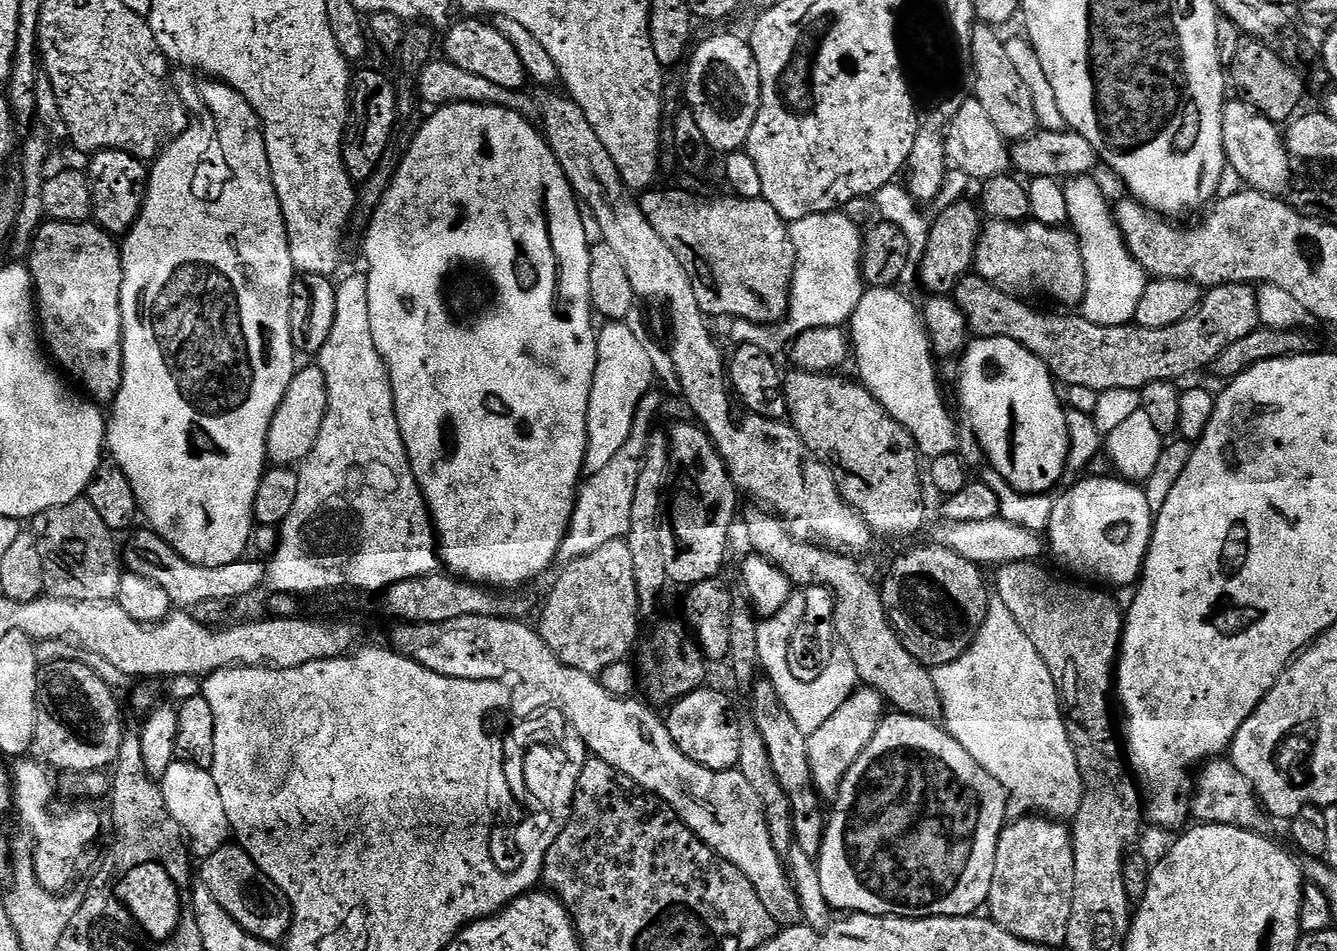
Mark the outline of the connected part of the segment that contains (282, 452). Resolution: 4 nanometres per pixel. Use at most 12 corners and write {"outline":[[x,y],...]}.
{"outline":[[319,367],[293,376],[268,430],[267,459],[296,466],[324,425]]}

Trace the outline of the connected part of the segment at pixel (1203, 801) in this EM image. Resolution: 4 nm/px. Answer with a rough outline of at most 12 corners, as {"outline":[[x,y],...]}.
{"outline":[[1228,758],[1199,769],[1190,816],[1263,833],[1256,792]]}

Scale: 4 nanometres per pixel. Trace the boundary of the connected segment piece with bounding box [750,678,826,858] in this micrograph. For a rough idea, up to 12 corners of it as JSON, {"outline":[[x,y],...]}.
{"outline":[[757,679],[750,713],[792,807],[794,844],[819,857],[826,812],[807,735]]}

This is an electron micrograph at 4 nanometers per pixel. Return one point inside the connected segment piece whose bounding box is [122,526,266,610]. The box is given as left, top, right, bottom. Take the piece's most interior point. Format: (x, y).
(146, 555)

